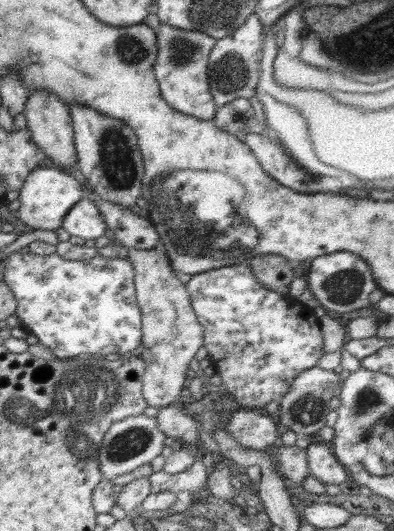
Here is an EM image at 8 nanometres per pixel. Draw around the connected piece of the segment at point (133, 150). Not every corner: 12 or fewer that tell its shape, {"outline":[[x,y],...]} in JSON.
{"outline":[[70,103],[77,168],[132,208],[144,161],[125,122]]}

